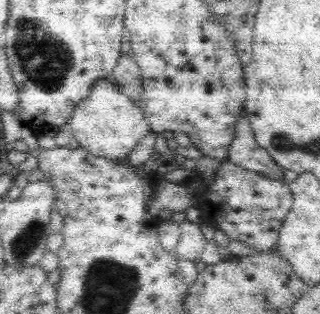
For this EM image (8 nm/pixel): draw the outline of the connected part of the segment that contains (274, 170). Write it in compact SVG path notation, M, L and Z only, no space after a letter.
M244 110L235 126L235 138L229 146L228 160L251 172L257 172L273 181L285 182L285 170L271 158L268 150L261 148L254 139L253 129Z

